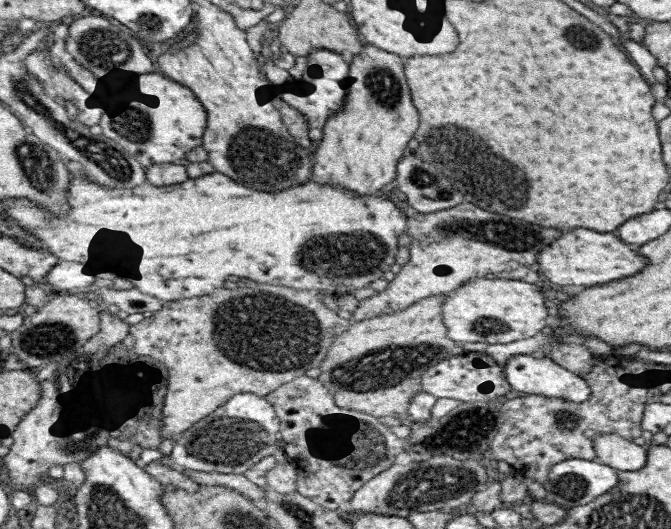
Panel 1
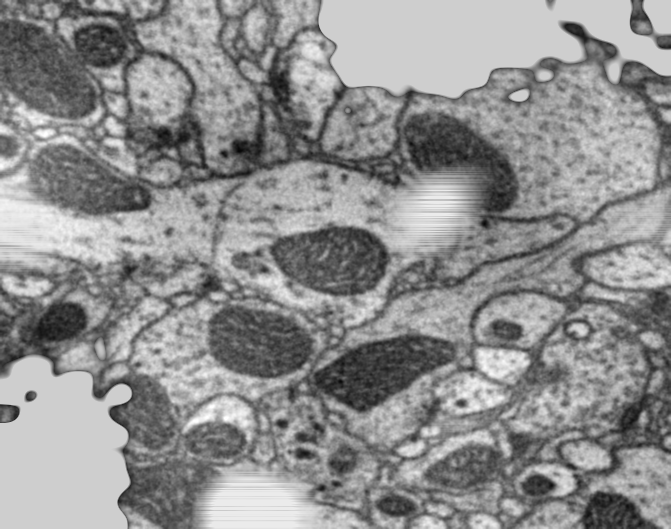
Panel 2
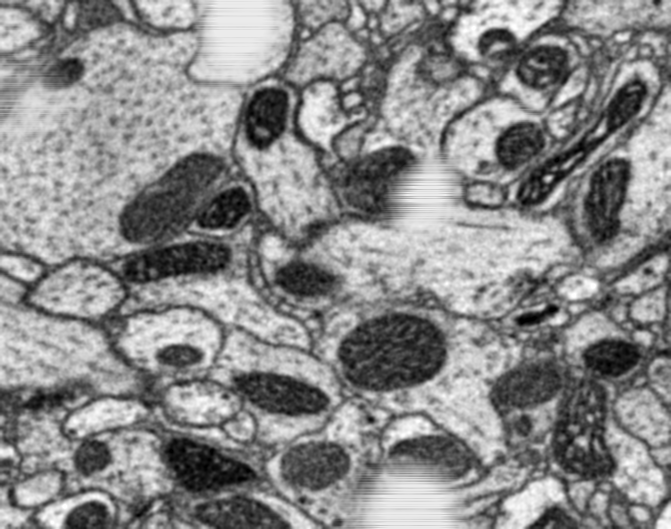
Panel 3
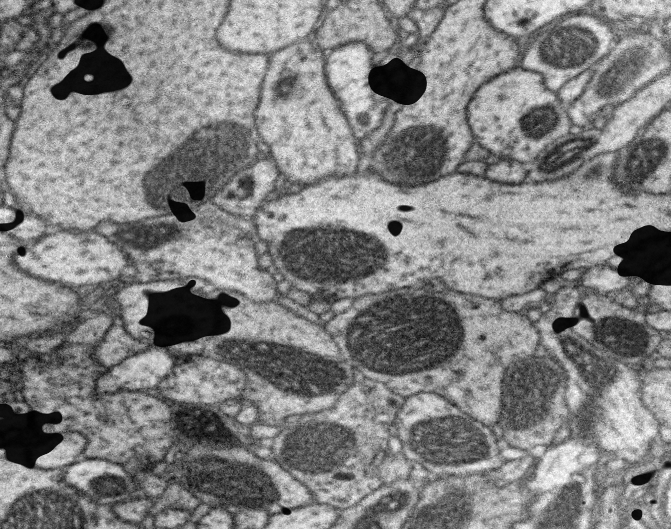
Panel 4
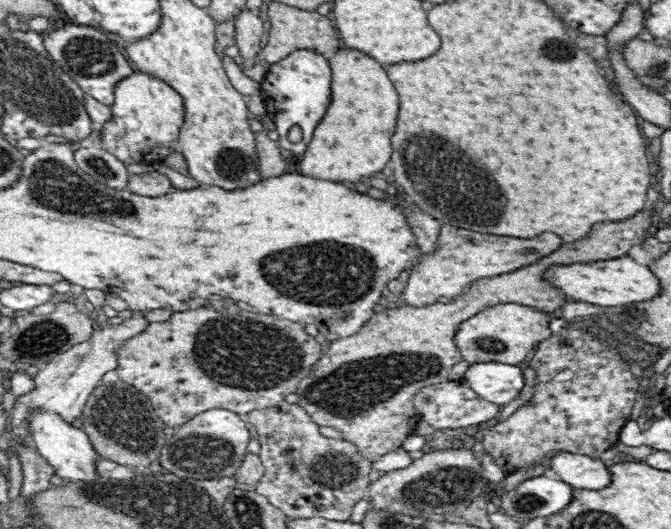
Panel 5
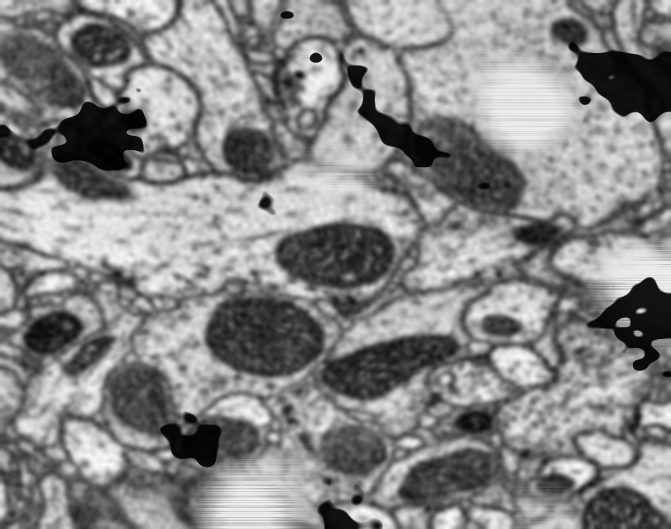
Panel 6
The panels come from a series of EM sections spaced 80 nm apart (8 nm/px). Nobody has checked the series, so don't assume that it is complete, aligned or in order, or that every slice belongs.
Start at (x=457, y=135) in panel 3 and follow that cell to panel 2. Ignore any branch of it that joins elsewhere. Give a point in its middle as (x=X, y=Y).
(x=159, y=93)

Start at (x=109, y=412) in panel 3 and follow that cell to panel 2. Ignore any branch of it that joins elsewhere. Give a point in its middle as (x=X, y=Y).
(x=506, y=366)

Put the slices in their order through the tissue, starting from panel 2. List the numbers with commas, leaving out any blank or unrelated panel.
2, 5, 6, 4, 1, 3

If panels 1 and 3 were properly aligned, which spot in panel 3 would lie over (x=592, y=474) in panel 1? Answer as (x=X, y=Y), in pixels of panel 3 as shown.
(x=72, y=507)

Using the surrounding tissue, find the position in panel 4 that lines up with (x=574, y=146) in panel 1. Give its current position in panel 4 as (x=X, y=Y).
(x=96, y=146)

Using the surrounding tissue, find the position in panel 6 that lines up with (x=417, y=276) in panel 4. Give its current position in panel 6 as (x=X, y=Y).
(x=253, y=276)

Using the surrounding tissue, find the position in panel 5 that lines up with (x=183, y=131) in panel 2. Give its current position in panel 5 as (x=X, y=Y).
(x=170, y=144)

